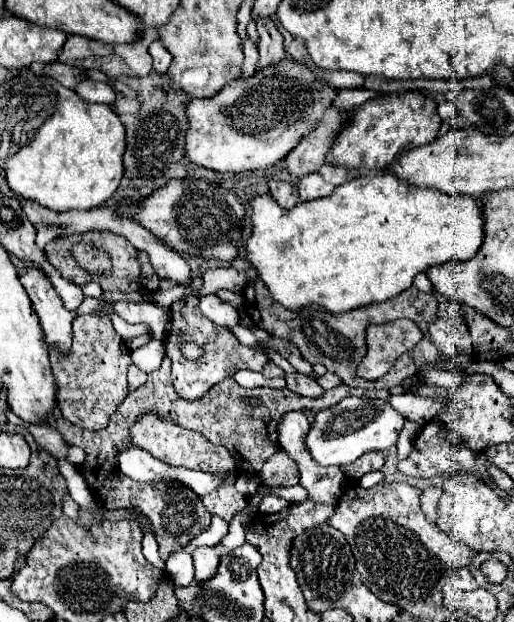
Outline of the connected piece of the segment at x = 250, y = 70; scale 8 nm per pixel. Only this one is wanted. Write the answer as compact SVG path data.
M247 37L247 43L243 45L245 51L245 65L243 65L243 73L241 77L249 77L255 73L257 61L259 61L259 49L257 49L257 41L253 41L251 37Z

